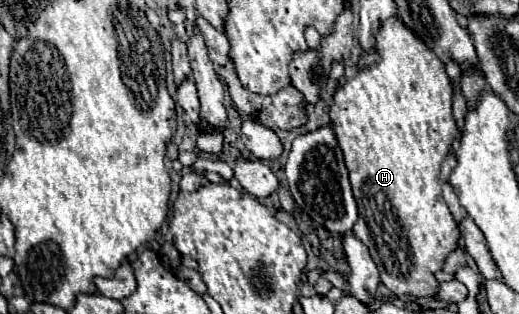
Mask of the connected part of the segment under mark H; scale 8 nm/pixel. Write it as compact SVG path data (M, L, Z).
M399 17L387 19L381 27L377 35L377 51L381 61L361 69L353 79L339 87L333 95L335 103L329 113L359 207L353 235L367 245L377 269L381 261L385 269L385 273L379 273L381 283L391 293L397 297L431 297L437 293L439 285L435 273L443 269L447 255L457 249L459 241L459 225L443 201L439 179L441 163L449 155L451 143L459 137L451 113L453 89L445 65L421 39L415 37L411 29L403 25Z

